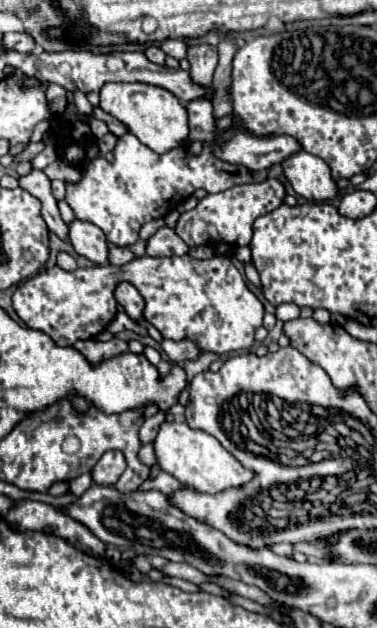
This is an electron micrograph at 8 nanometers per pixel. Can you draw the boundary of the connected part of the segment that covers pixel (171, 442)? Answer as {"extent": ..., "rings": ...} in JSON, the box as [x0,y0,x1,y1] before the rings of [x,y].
{"extent":[154,421,254,495],"rings":[[[164,421],[154,443],[156,443],[156,459],[162,471],[174,475],[178,481],[186,483],[194,491],[216,495],[226,489],[242,487],[254,477],[254,471],[248,471],[234,455],[230,455],[220,445],[218,439],[214,439],[204,431],[190,429],[186,423]]]}

